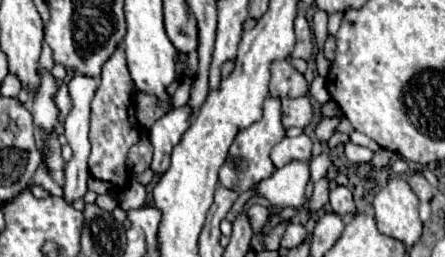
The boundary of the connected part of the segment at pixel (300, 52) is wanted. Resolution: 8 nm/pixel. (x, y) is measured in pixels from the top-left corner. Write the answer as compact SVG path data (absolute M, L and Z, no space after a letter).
M298 18L296 20L296 48L292 52L292 58L304 58L308 60L314 52L314 44L312 44L312 32L310 26L306 22L306 18Z

